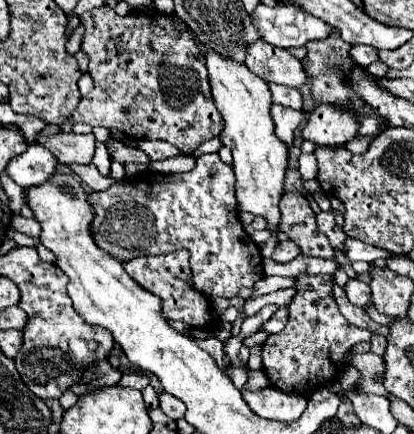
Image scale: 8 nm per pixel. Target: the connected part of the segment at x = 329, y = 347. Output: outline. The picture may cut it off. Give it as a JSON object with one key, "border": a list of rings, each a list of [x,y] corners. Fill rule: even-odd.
{"border":[[[300,275],[296,281],[296,289],[298,293],[288,307],[288,325],[284,327],[284,331],[280,331],[278,335],[270,335],[264,341],[262,369],[268,375],[272,387],[306,395],[308,389],[318,389],[320,385],[336,381],[334,377],[344,371],[344,355],[352,349],[354,343],[370,341],[372,333],[346,323],[332,297],[330,275]]]}

